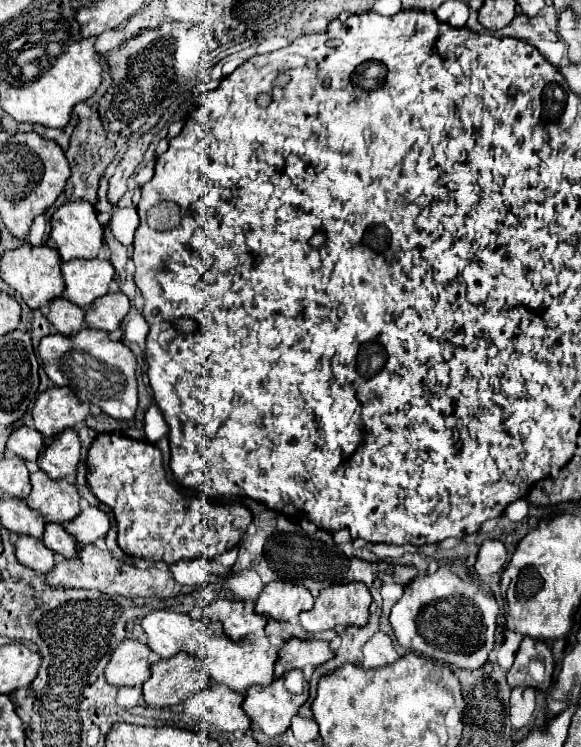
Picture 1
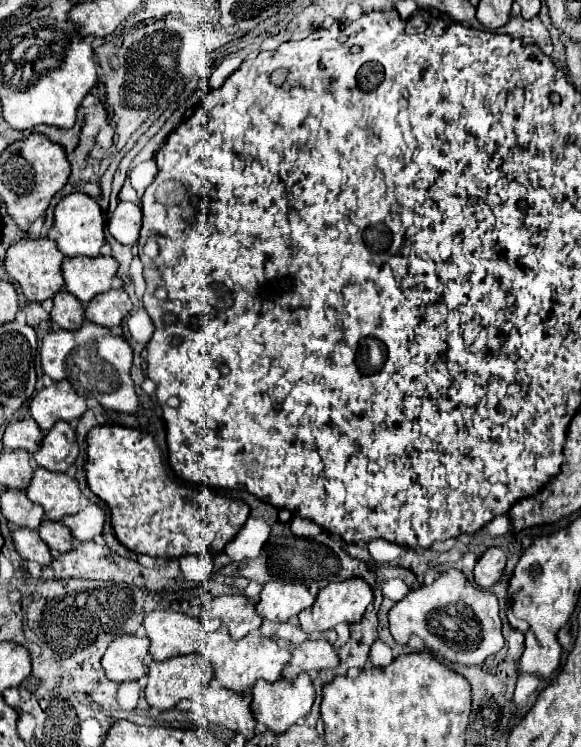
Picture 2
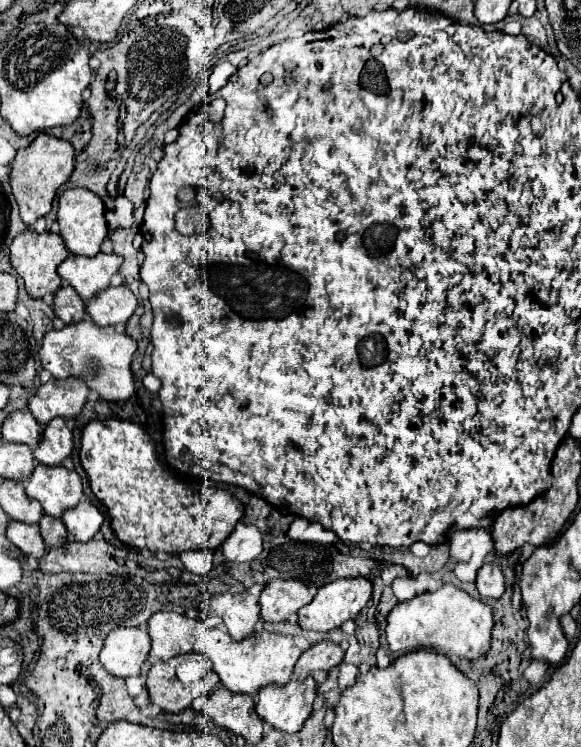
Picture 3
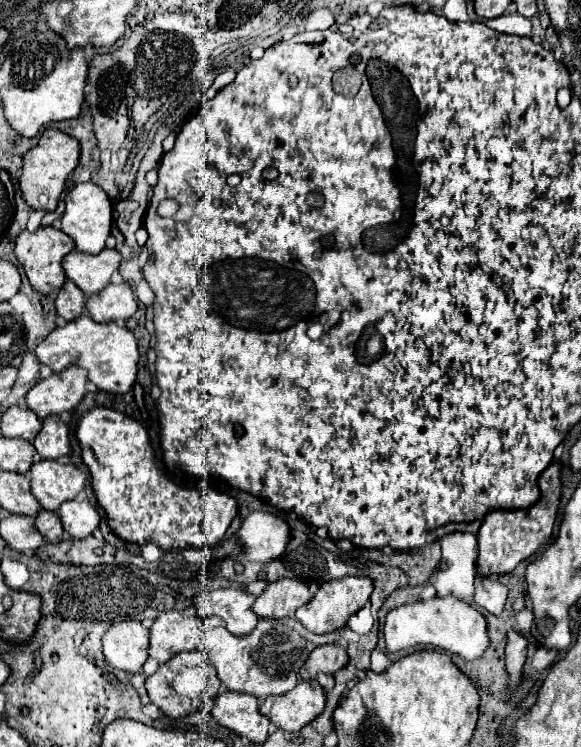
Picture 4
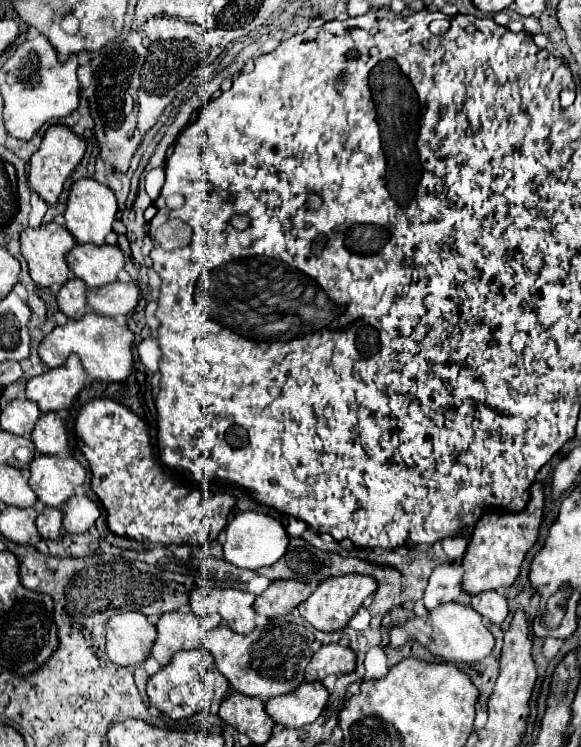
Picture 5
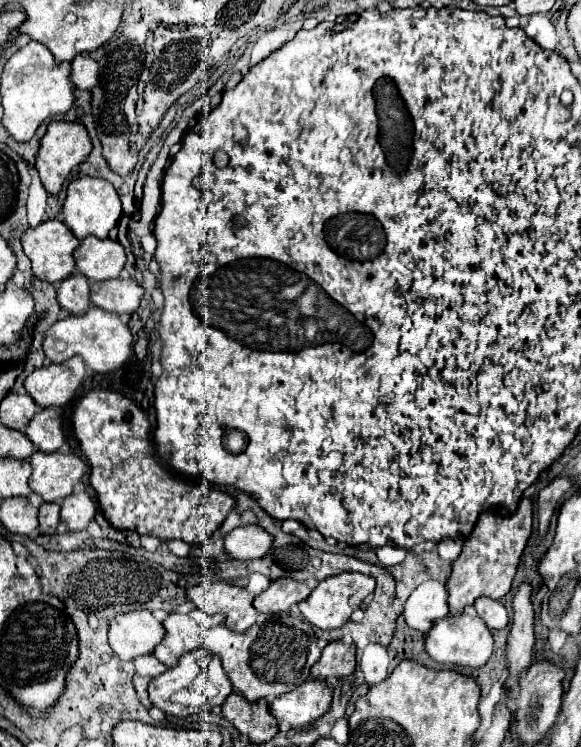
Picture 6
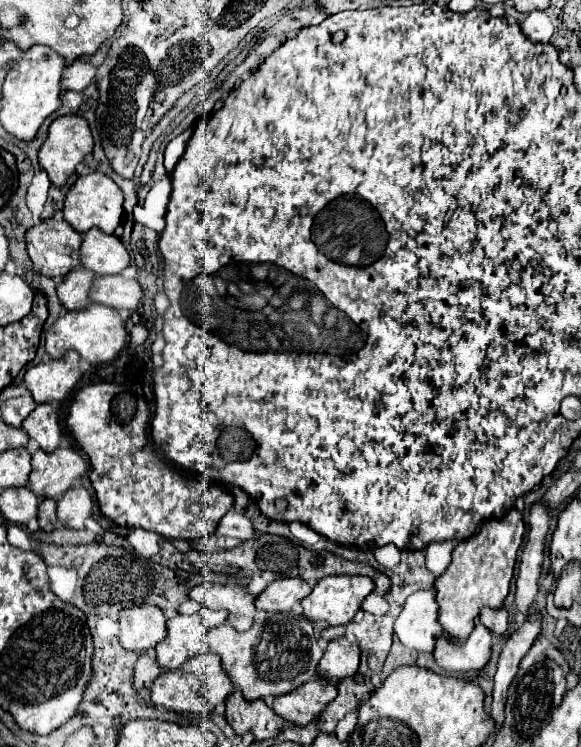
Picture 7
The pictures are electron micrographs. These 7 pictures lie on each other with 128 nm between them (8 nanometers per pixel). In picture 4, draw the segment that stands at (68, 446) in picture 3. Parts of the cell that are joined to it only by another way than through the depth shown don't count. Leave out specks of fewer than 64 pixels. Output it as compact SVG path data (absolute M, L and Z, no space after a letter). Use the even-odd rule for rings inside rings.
M52 414L42 422L42 430L32 444L40 454L40 458L56 460L60 456L66 456L70 452L68 426L60 420L60 416Z

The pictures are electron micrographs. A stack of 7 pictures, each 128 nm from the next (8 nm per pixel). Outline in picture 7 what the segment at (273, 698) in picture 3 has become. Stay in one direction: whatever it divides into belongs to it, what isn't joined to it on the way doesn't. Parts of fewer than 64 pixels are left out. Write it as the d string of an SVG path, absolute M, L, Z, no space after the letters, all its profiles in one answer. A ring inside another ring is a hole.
M318 678L302 684L290 694L276 696L272 708L286 722L306 726L336 698L336 694L336 686L328 684L324 678Z

